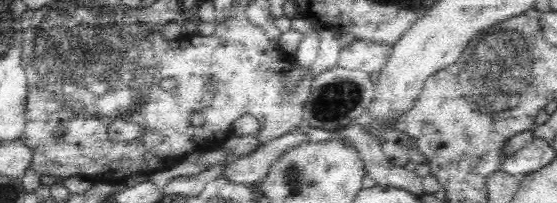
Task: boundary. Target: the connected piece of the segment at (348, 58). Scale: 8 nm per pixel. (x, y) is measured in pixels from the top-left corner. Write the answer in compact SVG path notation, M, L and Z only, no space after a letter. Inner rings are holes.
M354 40L339 50L332 67L363 70L369 73L379 71L385 63L389 47L365 40Z

